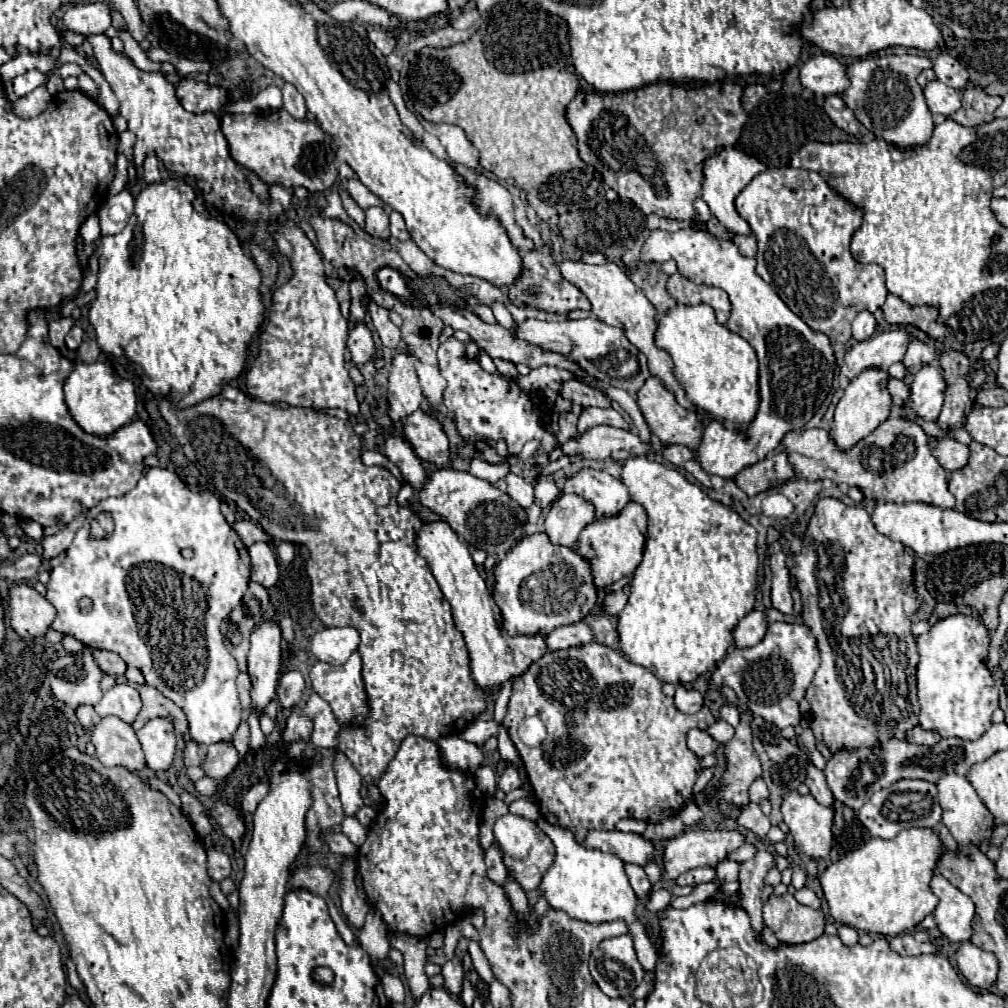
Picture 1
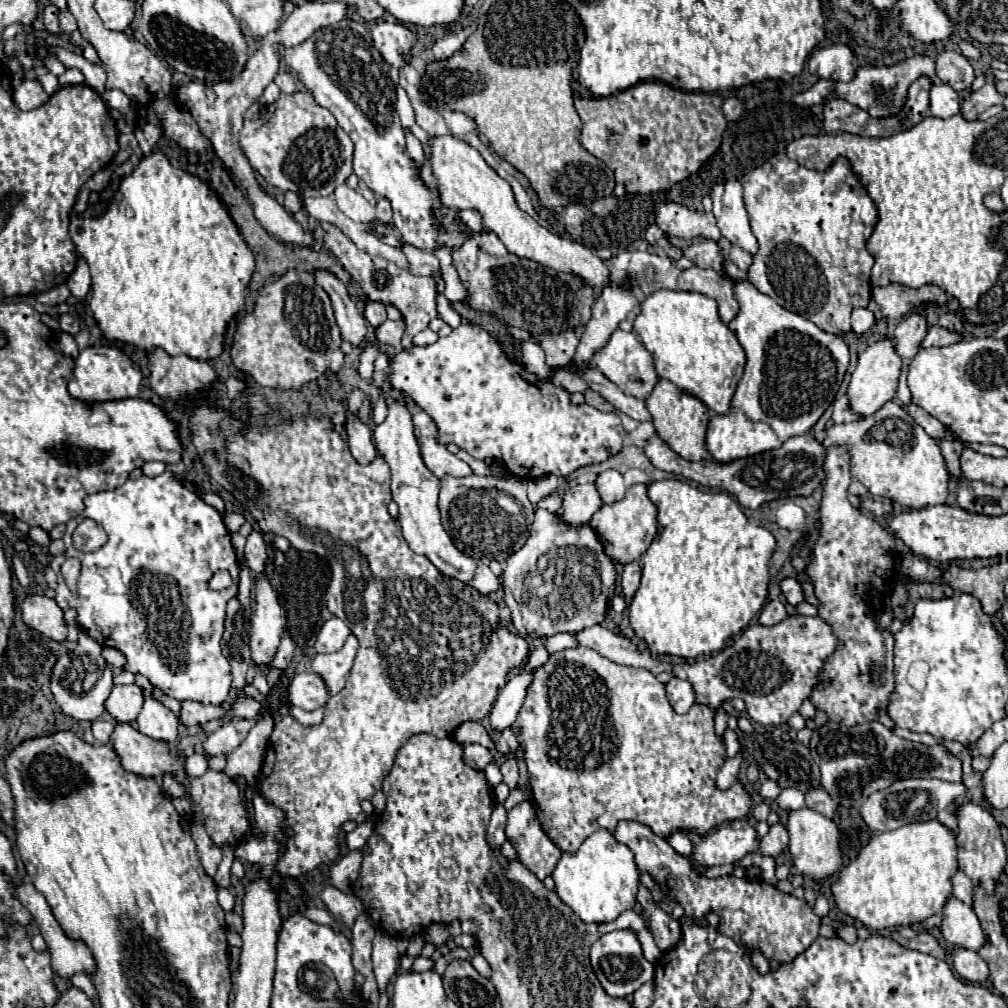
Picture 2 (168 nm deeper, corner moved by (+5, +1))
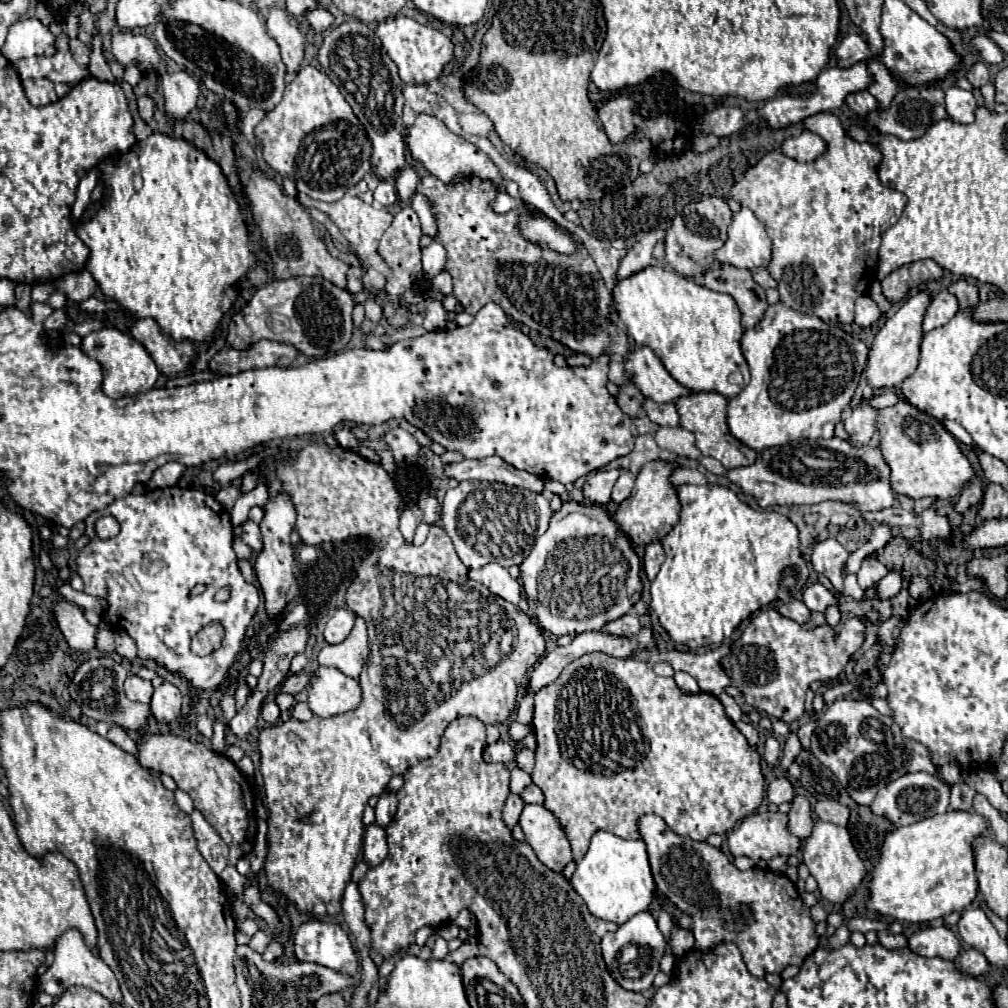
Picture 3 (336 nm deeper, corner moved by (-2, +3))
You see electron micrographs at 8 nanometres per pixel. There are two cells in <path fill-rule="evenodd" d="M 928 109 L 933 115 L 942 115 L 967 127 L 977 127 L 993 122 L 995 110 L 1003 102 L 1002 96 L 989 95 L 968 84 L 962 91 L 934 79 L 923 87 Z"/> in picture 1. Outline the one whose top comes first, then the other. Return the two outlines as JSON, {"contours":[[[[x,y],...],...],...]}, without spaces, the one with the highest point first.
{"contours":[[[[934,79],[923,87],[928,109],[933,115],[949,117],[961,108],[962,91]]],[[[968,84],[961,93],[961,108],[949,117],[967,127],[981,126],[997,118],[995,110],[1002,102],[1002,96],[989,95],[982,88]]]]}

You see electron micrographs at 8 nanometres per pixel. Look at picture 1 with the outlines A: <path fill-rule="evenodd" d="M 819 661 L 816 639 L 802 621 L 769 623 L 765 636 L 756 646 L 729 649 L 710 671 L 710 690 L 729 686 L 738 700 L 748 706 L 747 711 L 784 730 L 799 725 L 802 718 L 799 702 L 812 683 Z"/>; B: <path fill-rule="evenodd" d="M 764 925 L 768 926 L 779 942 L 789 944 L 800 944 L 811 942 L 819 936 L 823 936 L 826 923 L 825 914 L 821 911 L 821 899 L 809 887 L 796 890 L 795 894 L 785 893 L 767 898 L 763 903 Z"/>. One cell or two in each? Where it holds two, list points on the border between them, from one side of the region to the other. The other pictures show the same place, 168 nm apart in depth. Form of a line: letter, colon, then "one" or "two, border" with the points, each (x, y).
A: one
B: two, border (793, 895), (800, 903), (820, 909)

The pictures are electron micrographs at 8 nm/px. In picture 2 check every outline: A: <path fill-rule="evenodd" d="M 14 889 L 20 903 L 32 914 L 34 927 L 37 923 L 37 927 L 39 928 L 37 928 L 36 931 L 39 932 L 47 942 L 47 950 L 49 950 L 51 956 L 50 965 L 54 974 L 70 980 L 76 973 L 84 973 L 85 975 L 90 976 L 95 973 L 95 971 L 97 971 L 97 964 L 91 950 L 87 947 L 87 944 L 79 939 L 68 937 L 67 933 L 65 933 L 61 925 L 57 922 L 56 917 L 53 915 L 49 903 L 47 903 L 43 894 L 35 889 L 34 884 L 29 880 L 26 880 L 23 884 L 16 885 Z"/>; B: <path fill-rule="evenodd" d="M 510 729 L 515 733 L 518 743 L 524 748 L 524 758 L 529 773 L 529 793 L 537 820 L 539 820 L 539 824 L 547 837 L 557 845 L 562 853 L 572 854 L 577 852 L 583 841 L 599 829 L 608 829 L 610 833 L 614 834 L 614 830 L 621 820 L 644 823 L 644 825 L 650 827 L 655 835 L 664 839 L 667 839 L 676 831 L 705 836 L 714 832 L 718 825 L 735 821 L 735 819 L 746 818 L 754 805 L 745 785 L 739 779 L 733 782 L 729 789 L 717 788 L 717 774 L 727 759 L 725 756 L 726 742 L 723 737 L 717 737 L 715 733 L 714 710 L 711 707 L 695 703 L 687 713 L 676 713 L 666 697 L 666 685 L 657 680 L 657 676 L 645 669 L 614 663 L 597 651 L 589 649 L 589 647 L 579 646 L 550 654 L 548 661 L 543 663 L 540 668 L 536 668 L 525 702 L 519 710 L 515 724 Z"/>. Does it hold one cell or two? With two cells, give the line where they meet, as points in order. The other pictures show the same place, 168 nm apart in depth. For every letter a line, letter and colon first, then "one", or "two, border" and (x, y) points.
A: one
B: one

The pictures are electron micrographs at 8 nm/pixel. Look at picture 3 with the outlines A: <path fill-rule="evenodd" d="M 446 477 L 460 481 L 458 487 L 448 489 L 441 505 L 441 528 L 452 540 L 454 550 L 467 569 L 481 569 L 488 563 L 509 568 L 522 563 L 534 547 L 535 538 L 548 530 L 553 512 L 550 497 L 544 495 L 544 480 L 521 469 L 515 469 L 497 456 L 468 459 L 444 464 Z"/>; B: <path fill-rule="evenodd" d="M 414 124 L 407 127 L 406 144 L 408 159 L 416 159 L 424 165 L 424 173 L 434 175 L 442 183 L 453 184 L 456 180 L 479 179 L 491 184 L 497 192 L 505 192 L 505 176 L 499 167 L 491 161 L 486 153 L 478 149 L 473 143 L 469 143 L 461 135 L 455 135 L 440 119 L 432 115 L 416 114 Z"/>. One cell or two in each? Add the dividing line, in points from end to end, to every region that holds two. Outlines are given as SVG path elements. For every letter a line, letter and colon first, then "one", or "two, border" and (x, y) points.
A: two, border (460, 481), (462, 479), (487, 480), (520, 486), (543, 494)
B: one

